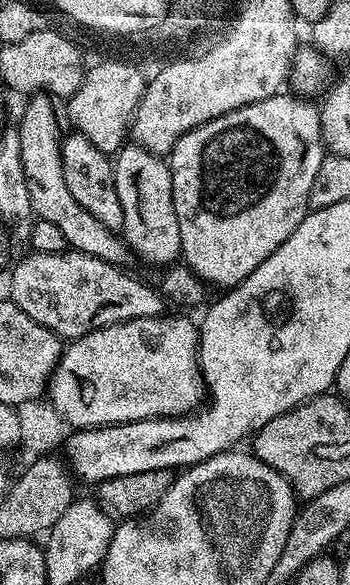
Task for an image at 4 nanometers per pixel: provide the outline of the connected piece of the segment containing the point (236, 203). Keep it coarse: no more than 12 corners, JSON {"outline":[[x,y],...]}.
{"outline":[[280,93],[169,156],[181,259],[236,287],[301,225],[319,107]]}

